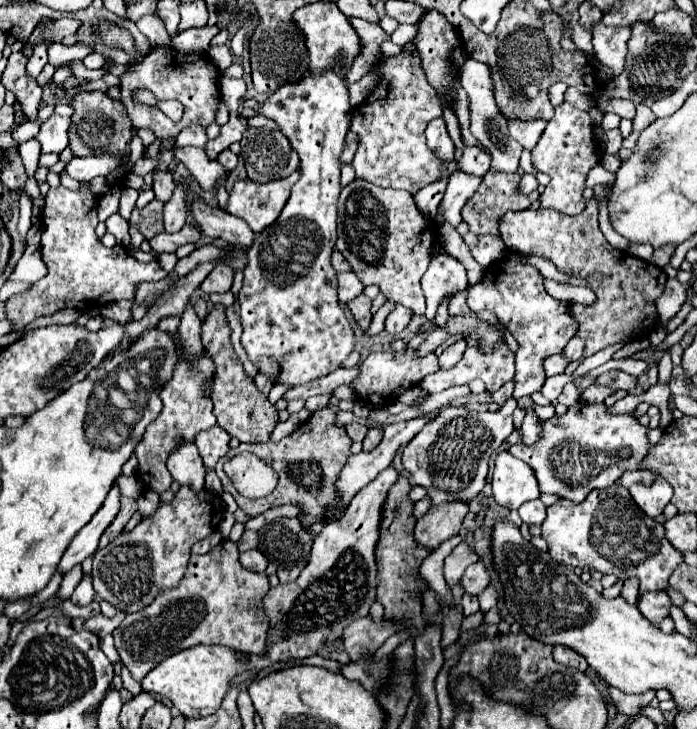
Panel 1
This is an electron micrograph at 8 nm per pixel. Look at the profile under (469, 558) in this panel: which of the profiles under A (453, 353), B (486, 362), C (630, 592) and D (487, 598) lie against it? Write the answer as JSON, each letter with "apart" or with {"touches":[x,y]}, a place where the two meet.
{"A":"apart","B":"apart","C":"apart","D":"apart"}

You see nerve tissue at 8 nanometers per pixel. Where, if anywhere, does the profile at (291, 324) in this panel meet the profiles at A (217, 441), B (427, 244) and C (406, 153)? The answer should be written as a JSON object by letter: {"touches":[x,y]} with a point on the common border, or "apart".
{"A":"apart","B":{"touches":[336,217]},"C":{"touches":[350,120]}}

